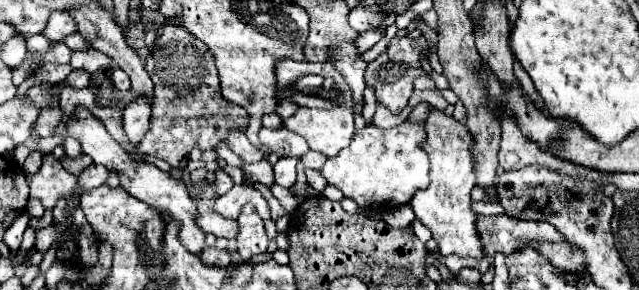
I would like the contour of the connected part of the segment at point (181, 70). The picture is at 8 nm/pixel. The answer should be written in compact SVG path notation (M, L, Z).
M163 24L159 32L145 62L145 70L155 84L151 128L137 146L137 152L131 154L131 160L145 162L147 156L157 156L177 168L195 144L199 144L201 150L209 150L225 140L229 130L245 132L249 114L243 106L235 106L223 98L215 60L205 42L195 40L193 34L187 34L183 26L175 24Z

